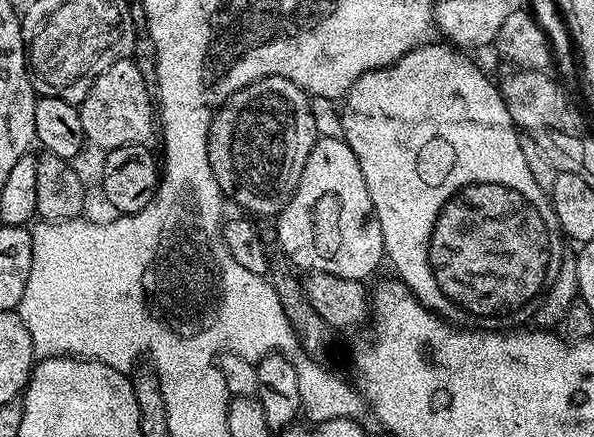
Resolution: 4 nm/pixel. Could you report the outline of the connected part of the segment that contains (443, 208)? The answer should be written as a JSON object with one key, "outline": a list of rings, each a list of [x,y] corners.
{"outline":[[[433,41],[425,43],[422,47],[415,47],[410,53],[403,55],[397,63],[380,67],[376,71],[368,71],[362,77],[358,77],[349,89],[346,96],[348,108],[340,119],[340,127],[344,130],[342,132],[344,142],[350,145],[354,157],[358,157],[362,177],[366,177],[366,189],[370,189],[372,210],[376,212],[378,225],[382,225],[384,254],[387,262],[389,264],[392,262],[393,269],[397,271],[395,274],[399,282],[416,296],[423,307],[429,307],[441,319],[447,319],[449,323],[461,329],[507,331],[527,324],[524,322],[528,319],[528,306],[532,302],[535,304],[549,286],[550,276],[554,271],[552,258],[556,258],[556,261],[565,258],[565,240],[557,228],[556,214],[552,208],[549,192],[544,191],[542,185],[534,181],[534,173],[530,173],[526,153],[522,153],[520,144],[521,132],[512,122],[506,109],[506,101],[500,95],[499,86],[495,82],[491,83],[484,76],[483,69],[468,55],[471,54],[447,42]]]}

